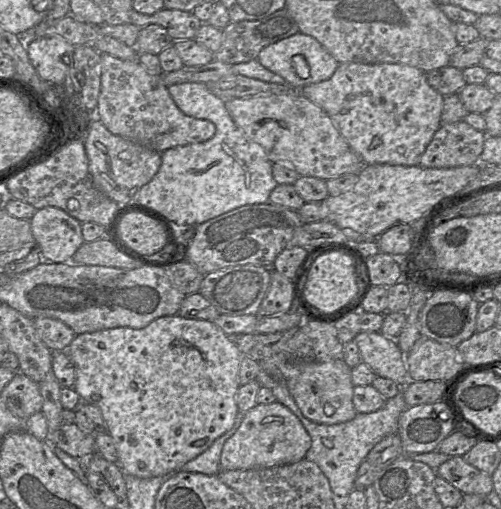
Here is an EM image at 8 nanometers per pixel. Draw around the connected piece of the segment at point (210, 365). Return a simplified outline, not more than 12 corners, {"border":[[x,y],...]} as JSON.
{"border":[[177,314],[77,334],[118,464],[170,476],[231,430],[244,355]]}

